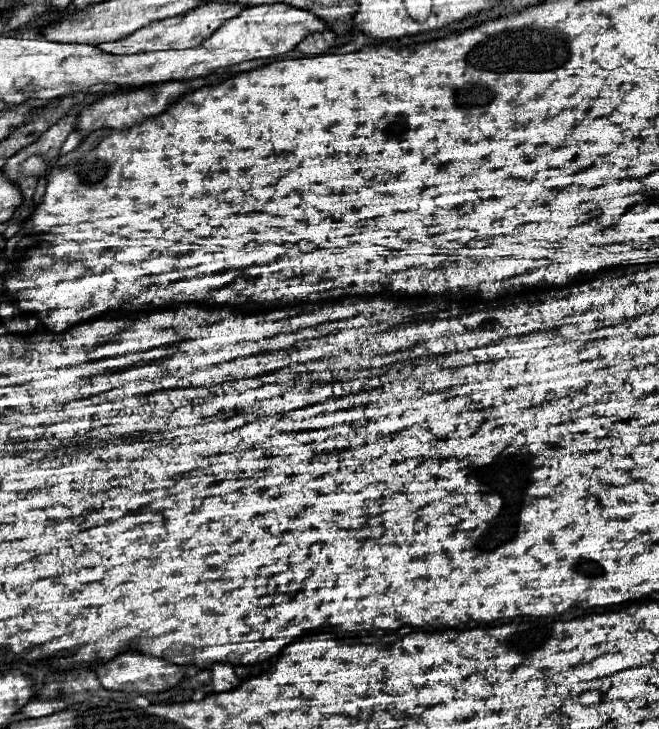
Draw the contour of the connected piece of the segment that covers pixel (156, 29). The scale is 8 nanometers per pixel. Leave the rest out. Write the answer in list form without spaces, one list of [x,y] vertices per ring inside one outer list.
[[[204,3],[202,7],[196,7],[194,11],[188,11],[184,15],[154,21],[124,39],[118,39],[112,43],[102,43],[102,45],[98,45],[98,49],[106,55],[136,55],[136,53],[150,53],[150,51],[170,51],[170,49],[178,51],[178,49],[198,47],[204,39],[208,39],[230,17],[236,17],[242,9],[244,7],[236,5],[236,3]]]

